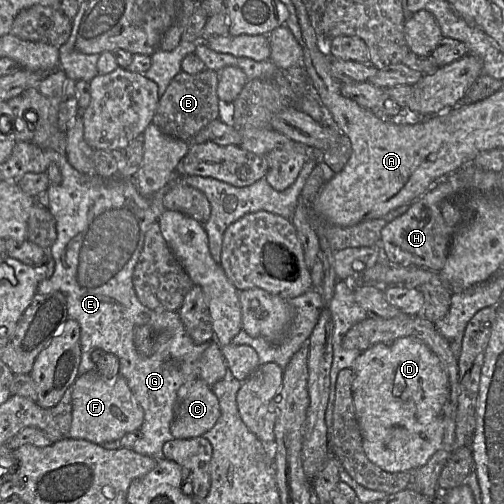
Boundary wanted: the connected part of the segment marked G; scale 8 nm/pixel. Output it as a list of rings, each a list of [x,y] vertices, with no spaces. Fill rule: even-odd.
[[[131,284],[131,290],[126,289],[128,295],[123,295],[128,311],[125,318],[115,329],[112,345],[120,345],[119,350],[111,351],[119,359],[119,373],[127,384],[144,411],[144,420],[139,431],[139,439],[132,449],[142,455],[149,456],[156,461],[163,459],[163,445],[172,440],[170,428],[175,417],[175,404],[179,388],[187,381],[198,378],[198,361],[202,353],[209,346],[208,342],[196,344],[187,334],[178,311],[156,311],[144,306],[138,299]],[[147,325],[155,329],[158,335],[157,350],[150,356],[141,355],[134,344],[134,330],[138,326]]]

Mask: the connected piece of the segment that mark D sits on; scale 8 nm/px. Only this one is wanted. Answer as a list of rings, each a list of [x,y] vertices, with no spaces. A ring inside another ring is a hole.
[[[413,336],[400,337],[393,342],[377,343],[363,351],[354,361],[351,368],[354,372],[352,396],[355,415],[362,436],[363,450],[367,458],[376,466],[389,473],[414,472],[424,466],[428,460],[442,447],[444,438],[443,406],[448,399],[447,380],[437,355],[430,348]]]

